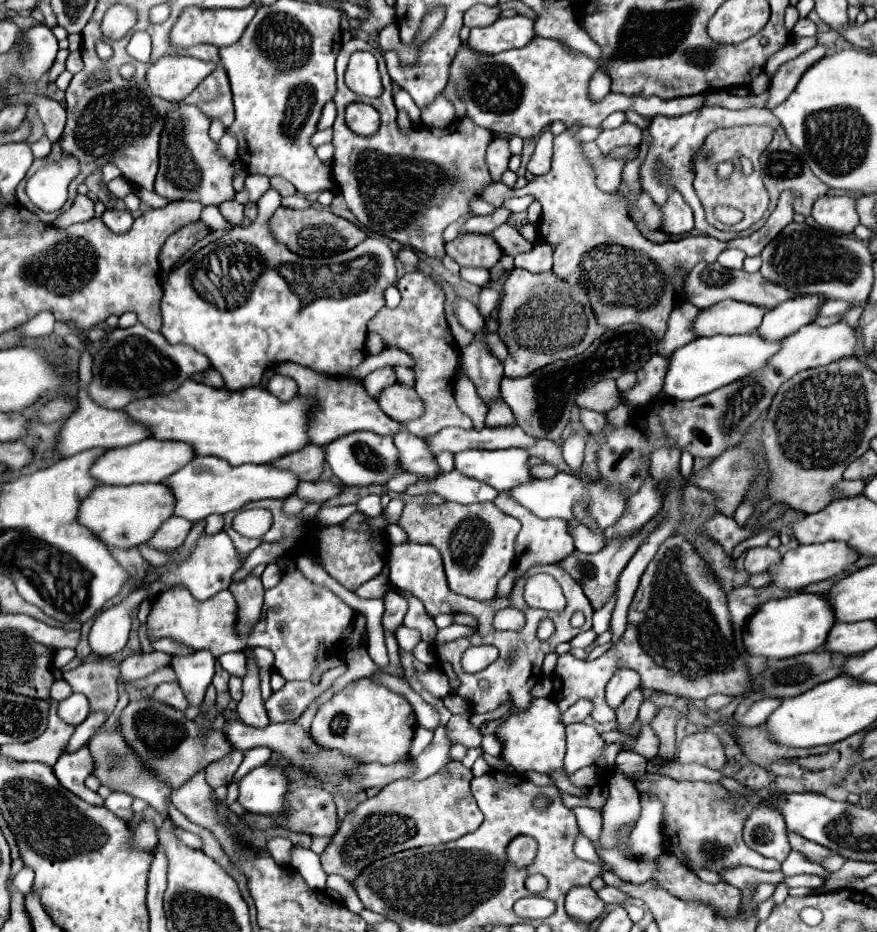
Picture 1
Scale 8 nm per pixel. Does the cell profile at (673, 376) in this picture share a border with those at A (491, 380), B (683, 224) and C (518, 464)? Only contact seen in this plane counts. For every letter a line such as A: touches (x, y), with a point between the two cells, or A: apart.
A: apart
B: apart
C: apart

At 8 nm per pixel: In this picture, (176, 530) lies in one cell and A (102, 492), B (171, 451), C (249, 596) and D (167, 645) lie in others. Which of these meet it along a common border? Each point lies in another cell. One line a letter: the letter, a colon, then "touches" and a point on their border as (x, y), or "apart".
A: touches (158, 528)
B: apart
C: apart
D: apart

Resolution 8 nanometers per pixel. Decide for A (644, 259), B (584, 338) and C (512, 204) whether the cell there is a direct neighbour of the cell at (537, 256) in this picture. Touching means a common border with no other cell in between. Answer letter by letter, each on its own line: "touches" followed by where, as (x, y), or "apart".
A: touches (551, 248)
B: touches (532, 272)
C: apart

